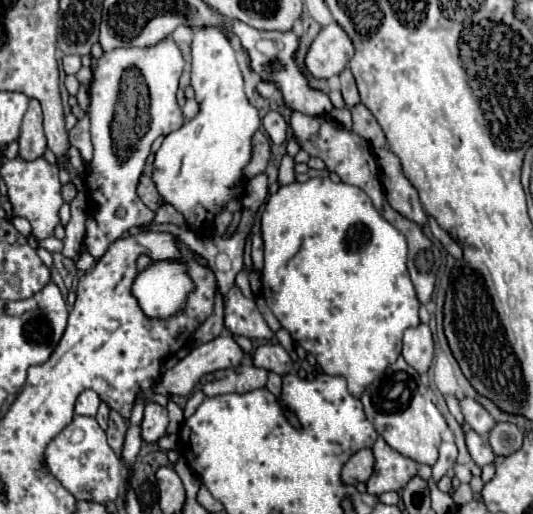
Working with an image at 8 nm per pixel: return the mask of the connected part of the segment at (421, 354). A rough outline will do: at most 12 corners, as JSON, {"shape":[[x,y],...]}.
{"shape":[[428,324],[404,334],[404,360],[428,372],[434,342]]}

